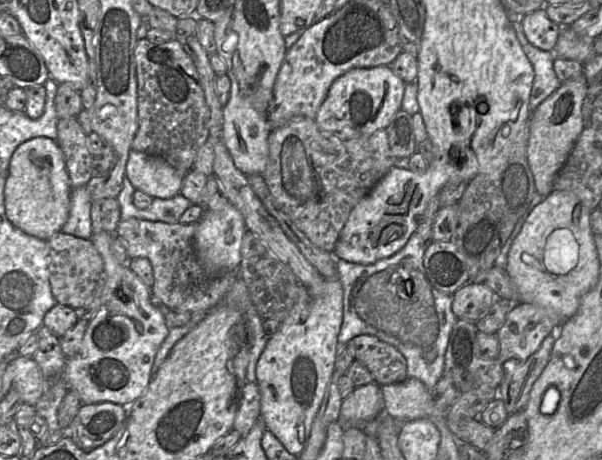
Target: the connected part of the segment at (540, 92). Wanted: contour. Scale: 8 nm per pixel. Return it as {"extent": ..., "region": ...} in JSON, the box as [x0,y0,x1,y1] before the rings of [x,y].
{"extent":[512,21,560,116],"region":[[[522,21],[512,23],[520,45],[532,64],[534,80],[529,98],[530,116],[532,112],[560,86],[553,62],[556,58],[553,51],[544,51],[532,45],[525,36]]]}

